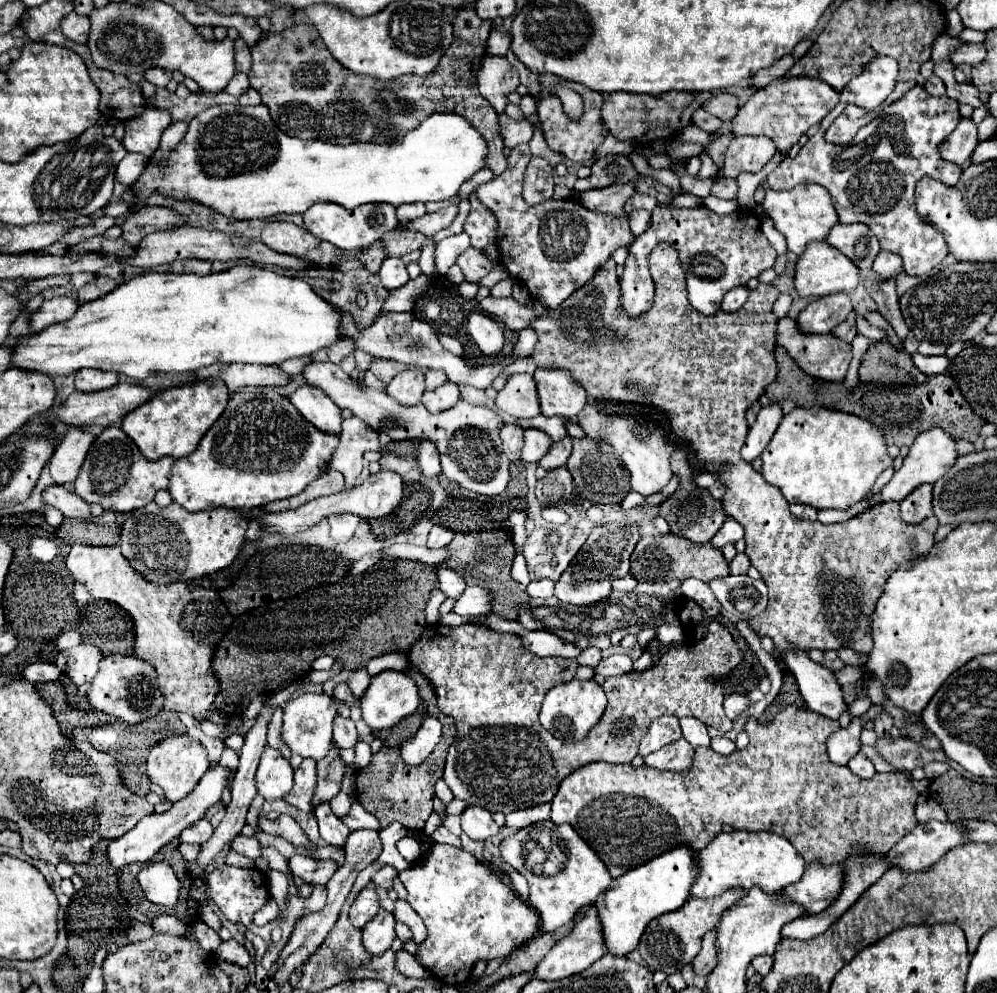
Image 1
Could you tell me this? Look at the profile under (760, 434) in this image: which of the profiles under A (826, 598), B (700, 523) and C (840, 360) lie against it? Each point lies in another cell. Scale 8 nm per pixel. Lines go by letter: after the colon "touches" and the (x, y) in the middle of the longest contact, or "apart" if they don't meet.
A: touches (742, 446)
B: apart
C: apart

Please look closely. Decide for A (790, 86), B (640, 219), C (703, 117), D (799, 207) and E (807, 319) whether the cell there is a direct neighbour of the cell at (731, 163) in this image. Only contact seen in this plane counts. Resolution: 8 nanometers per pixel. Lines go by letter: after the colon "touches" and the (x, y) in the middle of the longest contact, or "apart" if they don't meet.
A: touches (760, 135)
B: apart
C: apart
D: apart
E: apart

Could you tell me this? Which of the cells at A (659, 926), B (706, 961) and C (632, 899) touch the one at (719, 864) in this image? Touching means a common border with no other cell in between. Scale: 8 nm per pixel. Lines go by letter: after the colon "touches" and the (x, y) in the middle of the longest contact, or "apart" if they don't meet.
A: touches (720, 894)
B: apart
C: touches (697, 874)

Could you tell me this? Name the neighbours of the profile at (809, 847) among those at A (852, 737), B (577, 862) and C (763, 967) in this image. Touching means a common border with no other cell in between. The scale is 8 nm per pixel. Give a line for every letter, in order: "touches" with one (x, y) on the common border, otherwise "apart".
A: touches (827, 750)
B: touches (586, 843)
C: apart

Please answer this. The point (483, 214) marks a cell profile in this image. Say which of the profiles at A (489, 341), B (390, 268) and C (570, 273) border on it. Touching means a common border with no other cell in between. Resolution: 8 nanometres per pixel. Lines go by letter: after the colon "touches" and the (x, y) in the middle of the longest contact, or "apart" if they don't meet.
A: apart
B: apart
C: touches (490, 211)

